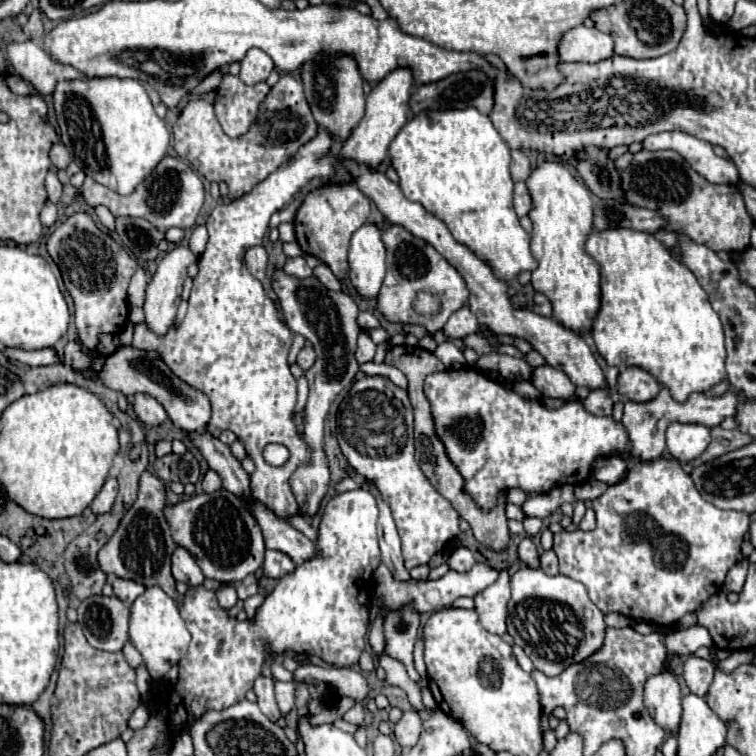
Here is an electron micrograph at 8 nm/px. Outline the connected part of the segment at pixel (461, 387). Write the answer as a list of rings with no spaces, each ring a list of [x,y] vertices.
[[[472,367],[432,373],[426,377],[424,391],[432,405],[436,433],[442,439],[450,461],[462,473],[464,489],[482,509],[490,509],[496,503],[498,491],[508,491],[512,487],[520,487],[528,497],[534,497],[548,493],[556,485],[580,485],[588,481],[590,467],[600,455],[612,455],[614,451],[618,451],[622,459],[628,459],[626,451],[630,447],[630,439],[622,423],[614,423],[612,417],[596,417],[592,413],[586,413],[582,403],[568,401],[560,409],[546,409],[540,401],[524,399],[512,389],[502,387],[500,383],[488,379]]]

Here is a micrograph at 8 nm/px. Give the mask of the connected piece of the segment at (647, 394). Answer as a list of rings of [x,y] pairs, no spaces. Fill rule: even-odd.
[[[622,367],[618,375],[618,393],[630,401],[650,401],[660,391],[660,383],[642,367]]]

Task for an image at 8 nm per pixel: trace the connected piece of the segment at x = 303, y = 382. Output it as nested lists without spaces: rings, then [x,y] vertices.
[[[301,376],[298,380],[297,380],[297,402],[296,402],[296,407],[294,410],[294,413],[297,414],[298,412],[300,412],[301,410],[304,409],[306,403],[307,403],[307,399],[309,396],[309,385],[308,385],[308,381],[306,380],[306,378],[304,376]]]

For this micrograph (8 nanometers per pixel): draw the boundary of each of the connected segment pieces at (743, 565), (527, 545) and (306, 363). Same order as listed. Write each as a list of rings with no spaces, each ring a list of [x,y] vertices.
[[[742,559],[738,561],[738,565],[734,565],[728,575],[726,575],[726,591],[736,591],[740,593],[740,589],[746,581],[746,571],[748,571],[748,559]]]
[[[524,537],[522,543],[518,545],[518,555],[522,561],[528,563],[528,567],[538,567],[538,553],[536,553],[534,543],[528,537]]]
[[[306,343],[306,345],[304,345],[304,349],[298,353],[298,365],[302,367],[302,371],[306,371],[306,369],[310,369],[310,367],[312,367],[314,359],[316,359],[314,347],[312,347],[310,343]]]

